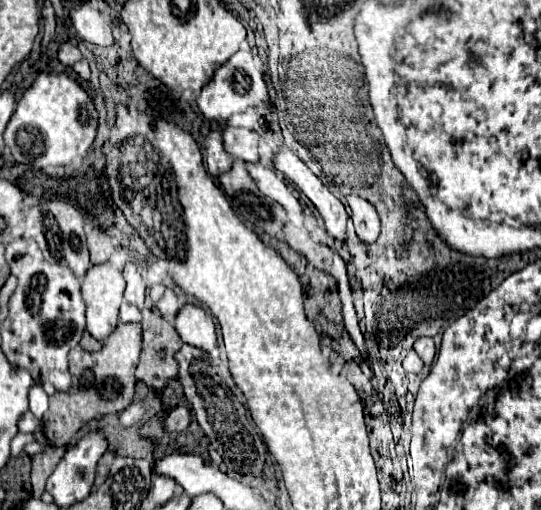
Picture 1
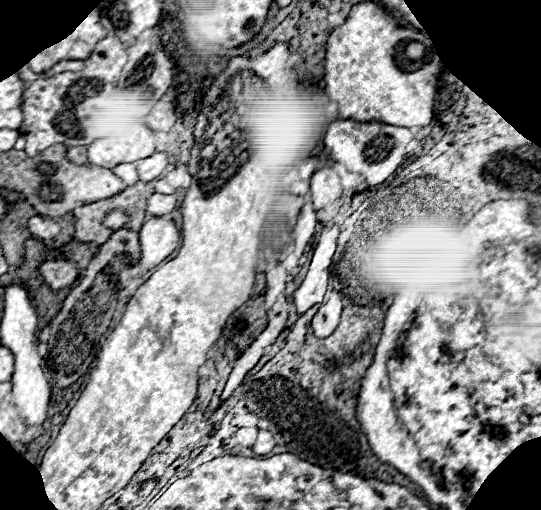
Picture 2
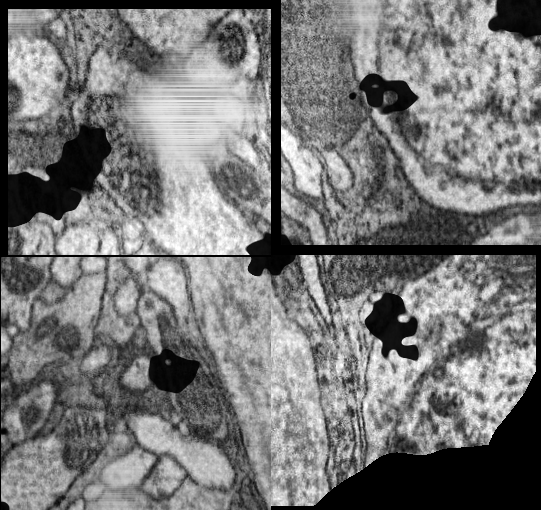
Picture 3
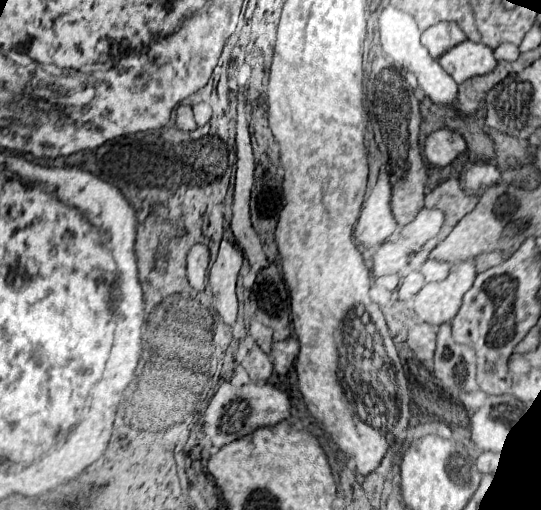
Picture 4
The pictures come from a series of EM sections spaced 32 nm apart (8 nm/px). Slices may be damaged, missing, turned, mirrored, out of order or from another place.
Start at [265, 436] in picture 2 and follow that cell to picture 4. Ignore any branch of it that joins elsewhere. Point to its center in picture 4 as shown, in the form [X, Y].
[185, 120]

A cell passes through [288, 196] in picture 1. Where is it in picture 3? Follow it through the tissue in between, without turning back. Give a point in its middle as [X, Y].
[245, 150]

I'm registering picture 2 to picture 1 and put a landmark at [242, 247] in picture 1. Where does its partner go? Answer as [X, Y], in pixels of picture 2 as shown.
[245, 238]

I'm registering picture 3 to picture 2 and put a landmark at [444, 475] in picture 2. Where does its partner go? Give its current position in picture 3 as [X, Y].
[538, 180]

